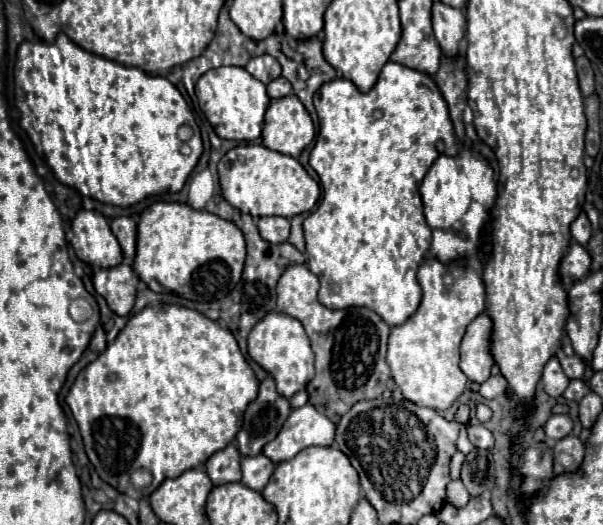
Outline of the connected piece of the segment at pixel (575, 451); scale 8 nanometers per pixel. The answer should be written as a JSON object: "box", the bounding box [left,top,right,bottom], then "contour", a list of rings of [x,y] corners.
{"box":[553,436,583,474],"contour":[[[565,436],[553,444],[553,474],[577,472],[583,462],[583,444],[577,436]]]}

